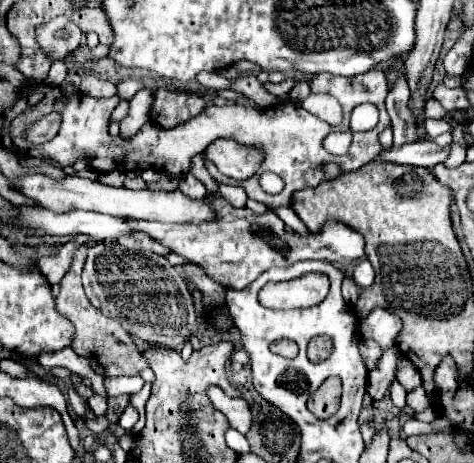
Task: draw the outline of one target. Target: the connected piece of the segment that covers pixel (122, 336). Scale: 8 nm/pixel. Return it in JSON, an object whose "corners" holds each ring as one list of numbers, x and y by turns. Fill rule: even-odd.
{"corners":[[81,245,75,251,73,263,67,271,67,275,63,277,61,285,61,293,55,299,55,309,57,313,61,313,63,317,67,317,73,327,75,327,75,335,71,341,71,349,89,359,89,365,93,371,97,371,103,379,107,377,119,377,119,375,139,375,143,369,147,369,147,359,143,357,143,353,137,349,133,337,111,317,103,315,99,309,95,309,91,305,91,301,87,299,85,291,83,291,83,283,81,283,81,269,85,265,87,259,87,247]]}

